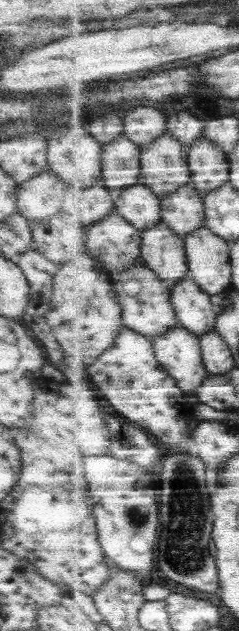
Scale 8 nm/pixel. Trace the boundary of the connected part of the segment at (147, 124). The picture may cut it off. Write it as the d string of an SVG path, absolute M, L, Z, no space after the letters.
M137 107L129 110L126 118L125 134L142 148L147 148L149 144L153 144L158 138L164 136L168 132L169 114L161 111L161 107Z

